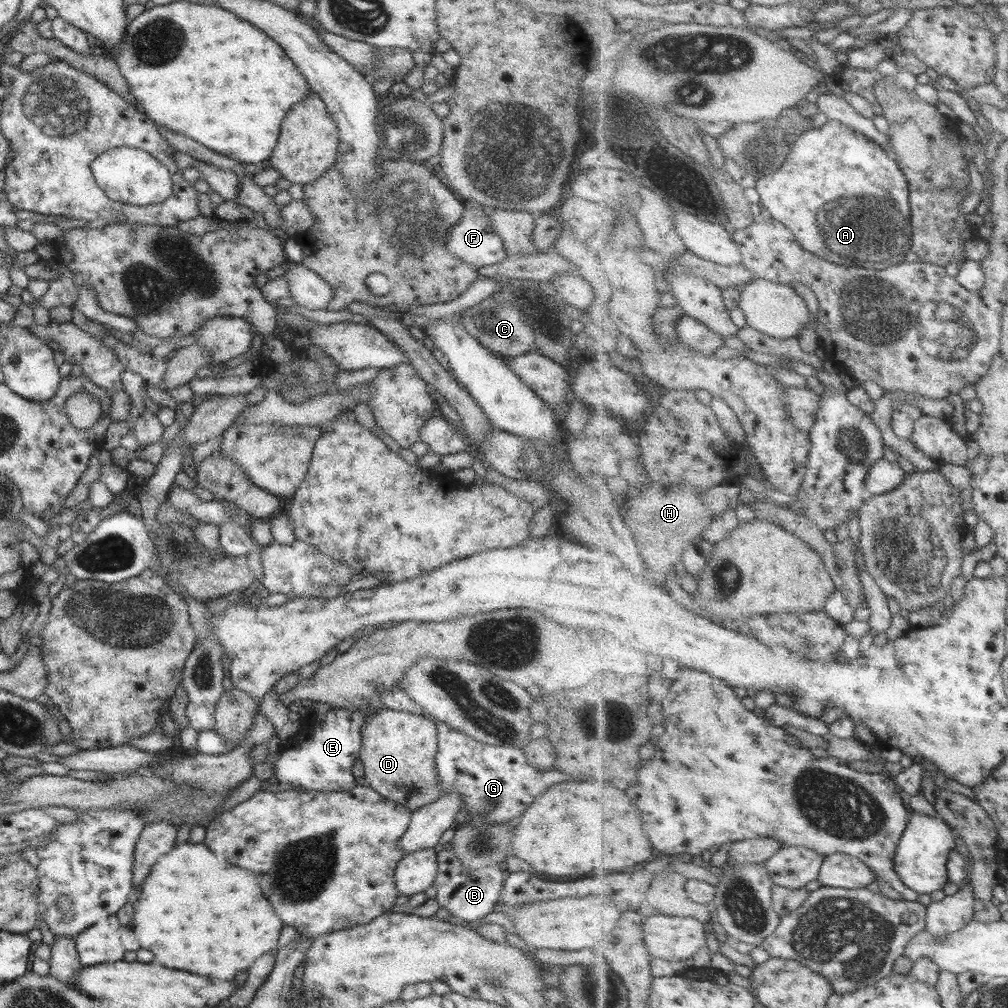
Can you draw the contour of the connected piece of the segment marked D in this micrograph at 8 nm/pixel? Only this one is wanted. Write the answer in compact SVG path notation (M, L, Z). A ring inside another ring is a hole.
M385 706L370 715L363 726L363 745L359 759L363 762L363 776L380 796L408 807L412 812L436 802L443 794L436 764L437 723L427 715L390 710Z

